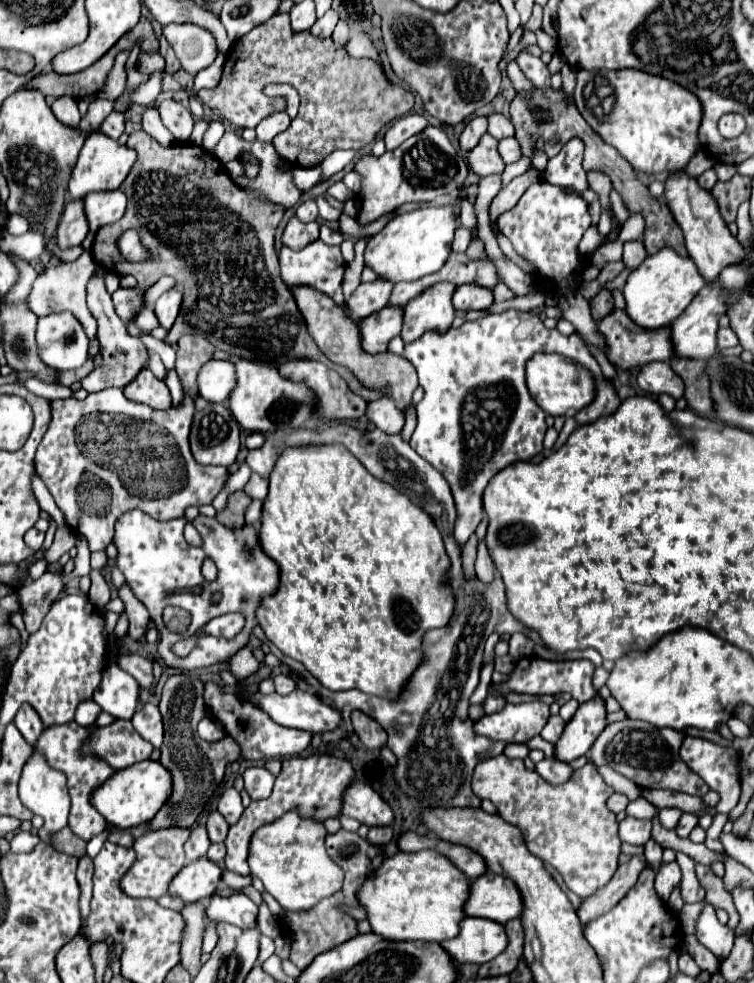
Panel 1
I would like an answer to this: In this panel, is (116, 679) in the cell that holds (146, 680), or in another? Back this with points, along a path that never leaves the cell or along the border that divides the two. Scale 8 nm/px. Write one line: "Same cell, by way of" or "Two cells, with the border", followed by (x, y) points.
Two cells, with the border (116, 662), (123, 671), (130, 673), (138, 681), (142, 689)

